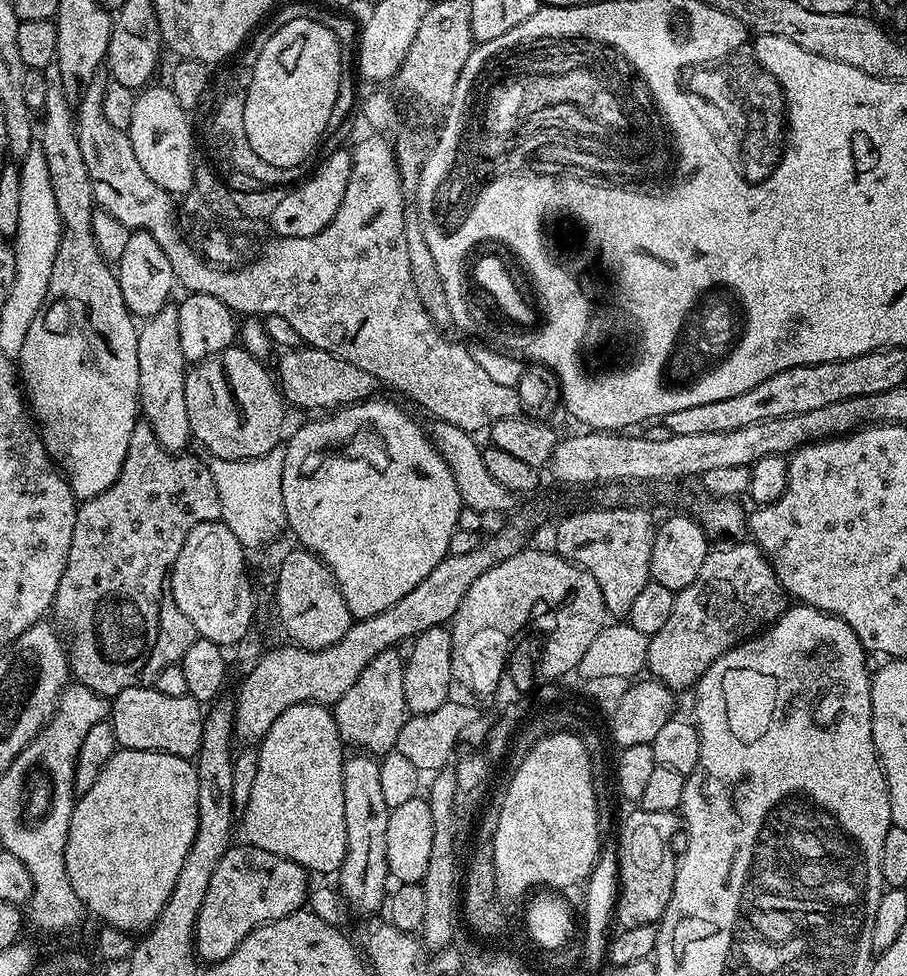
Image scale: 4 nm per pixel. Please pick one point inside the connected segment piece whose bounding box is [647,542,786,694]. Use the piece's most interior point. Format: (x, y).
(736, 596)

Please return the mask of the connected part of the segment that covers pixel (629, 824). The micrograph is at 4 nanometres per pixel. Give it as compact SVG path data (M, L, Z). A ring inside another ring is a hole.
M635 810L623 817L619 825L619 895L616 898L614 920L620 928L647 924L659 925L670 902L676 877L677 853L672 853L672 839L682 828L676 812L646 812Z

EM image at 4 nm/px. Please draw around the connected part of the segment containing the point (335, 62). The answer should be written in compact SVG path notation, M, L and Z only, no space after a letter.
M297 18L275 29L258 54L245 104L245 128L259 158L278 167L298 167L324 140L340 81L338 38L323 19Z

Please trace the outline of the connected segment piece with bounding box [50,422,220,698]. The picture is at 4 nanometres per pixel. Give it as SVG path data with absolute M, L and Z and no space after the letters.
M138 422L134 426L134 434L130 434L130 450L126 450L126 462L110 490L102 490L94 498L83 501L77 507L76 521L74 522L74 538L70 538L70 554L66 558L66 570L62 570L62 582L58 582L56 597L50 609L55 623L59 625L67 636L68 664L75 683L94 690L105 698L115 698L122 690L127 688L139 688L145 682L151 681L166 666L179 664L181 658L190 650L190 646L197 640L198 635L191 625L191 619L182 614L171 592L171 572L178 558L178 552L182 549L186 536L190 530L199 523L210 523L220 520L220 503L218 502L218 486L214 486L214 474L210 474L207 463L203 459L189 454L177 454L168 452L160 445L158 438L154 438L154 430L145 422Z

